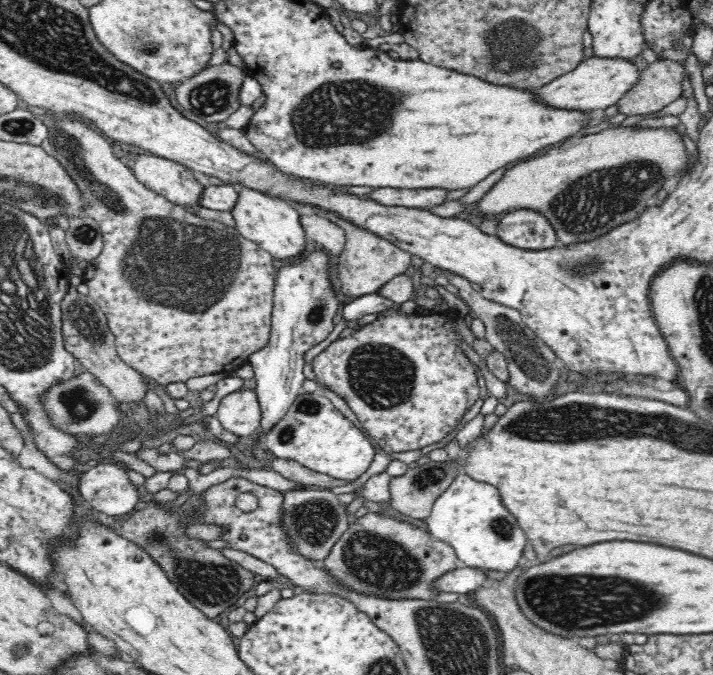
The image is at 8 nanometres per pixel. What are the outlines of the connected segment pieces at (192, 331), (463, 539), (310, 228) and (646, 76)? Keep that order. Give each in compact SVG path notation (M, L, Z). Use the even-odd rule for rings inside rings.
M47 109L36 112L48 125L47 139L54 146L55 158L84 191L84 215L100 225L102 248L96 258L87 261L82 282L89 288L89 297L106 315L122 361L147 380L168 385L208 374L227 375L245 364L251 354L262 350L270 338L276 288L276 266L272 257L246 240L236 228L200 218L146 188L136 180L131 169L115 157L104 136L88 124ZM196 306L208 306L208 310L194 312Z
M458 474L445 492L434 502L430 516L423 525L430 534L454 547L463 566L497 570L506 574L514 570L523 555L527 536L516 518L506 510L500 489L487 482L478 482L468 475Z
M300 212L300 221L306 231L308 242L318 242L324 251L340 256L346 246L346 233L342 226L334 223L324 216Z
M655 60L639 72L638 80L616 102L624 116L660 112L668 104L682 99L682 84L688 74L682 60Z

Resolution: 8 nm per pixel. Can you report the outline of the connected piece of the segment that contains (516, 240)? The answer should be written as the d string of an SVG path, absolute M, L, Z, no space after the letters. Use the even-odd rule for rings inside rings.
M512 209L502 216L496 235L502 241L526 250L544 250L558 246L556 229L536 209Z

